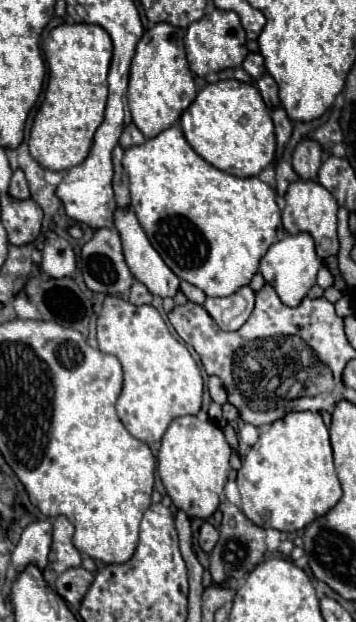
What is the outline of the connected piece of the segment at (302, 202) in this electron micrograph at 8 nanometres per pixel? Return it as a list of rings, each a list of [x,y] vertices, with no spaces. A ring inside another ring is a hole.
[[[296,180],[288,186],[286,190],[286,208],[282,210],[282,224],[284,224],[284,230],[288,234],[300,234],[300,232],[308,232],[312,238],[314,238],[314,244],[316,244],[316,252],[322,260],[322,268],[318,272],[318,286],[320,288],[330,288],[334,284],[334,272],[326,266],[326,258],[330,256],[336,256],[338,250],[340,250],[340,244],[338,244],[338,234],[336,234],[336,212],[338,212],[338,204],[334,200],[334,196],[324,188],[320,186],[318,182],[314,180]],[[322,240],[330,240],[330,246],[328,248],[322,248]]]

